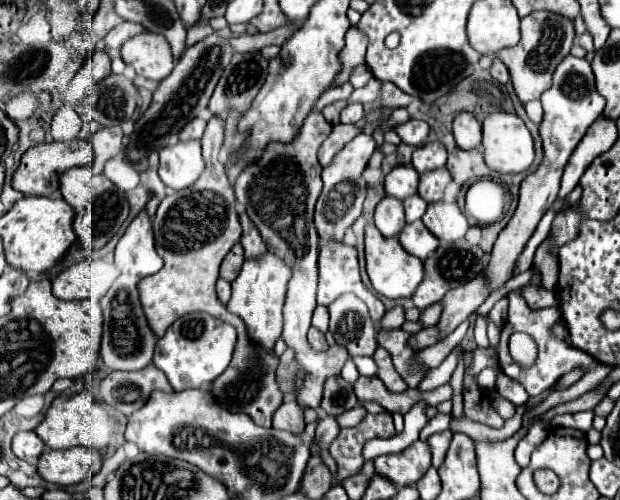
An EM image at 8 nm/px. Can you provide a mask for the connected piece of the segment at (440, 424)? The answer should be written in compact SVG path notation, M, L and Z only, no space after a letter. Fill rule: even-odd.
M438 413L438 415L436 415L436 417L432 417L432 419L428 421L428 425L422 429L422 433L420 433L420 439L422 439L422 441L426 441L426 439L428 439L432 433L448 429L448 427L450 427L450 421L452 421L452 417L450 417L450 415Z

